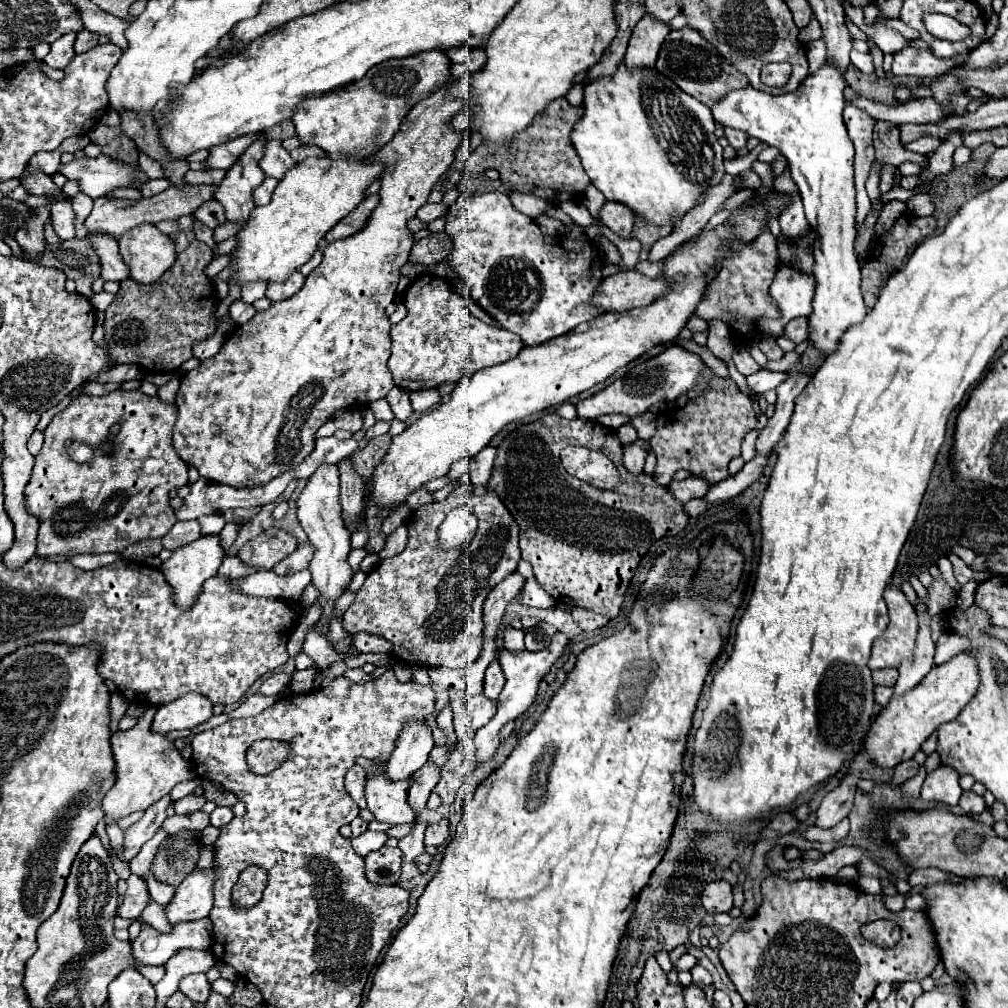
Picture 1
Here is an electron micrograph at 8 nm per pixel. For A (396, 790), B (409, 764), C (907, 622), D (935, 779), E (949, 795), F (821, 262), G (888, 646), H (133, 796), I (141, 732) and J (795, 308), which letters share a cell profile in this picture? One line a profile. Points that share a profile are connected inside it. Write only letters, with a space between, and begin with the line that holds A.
A
B
C G
D E
F
H I
J

